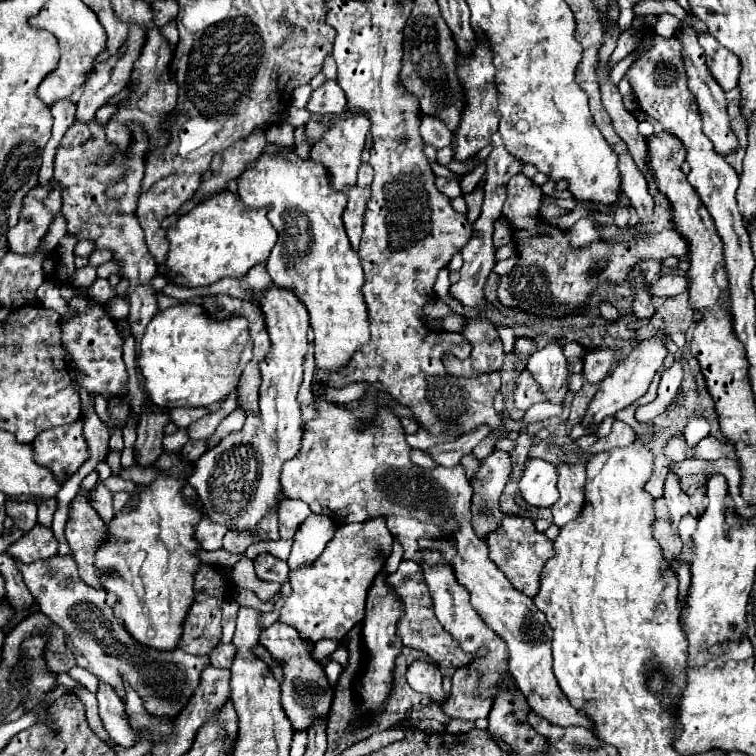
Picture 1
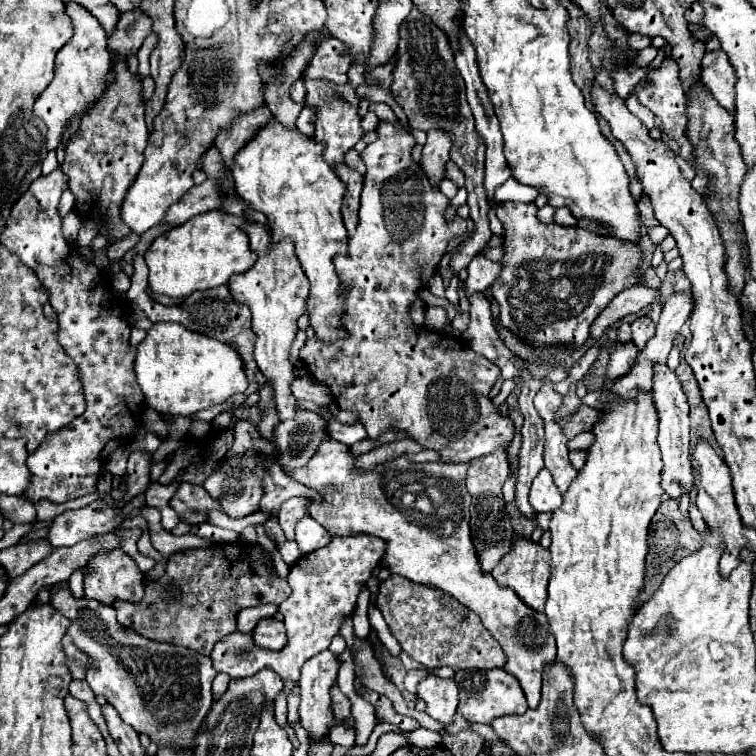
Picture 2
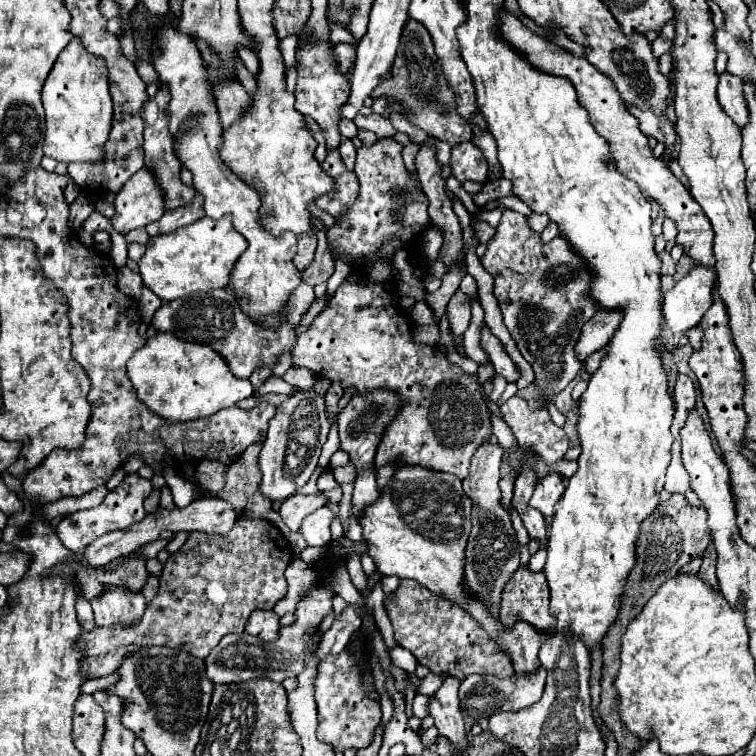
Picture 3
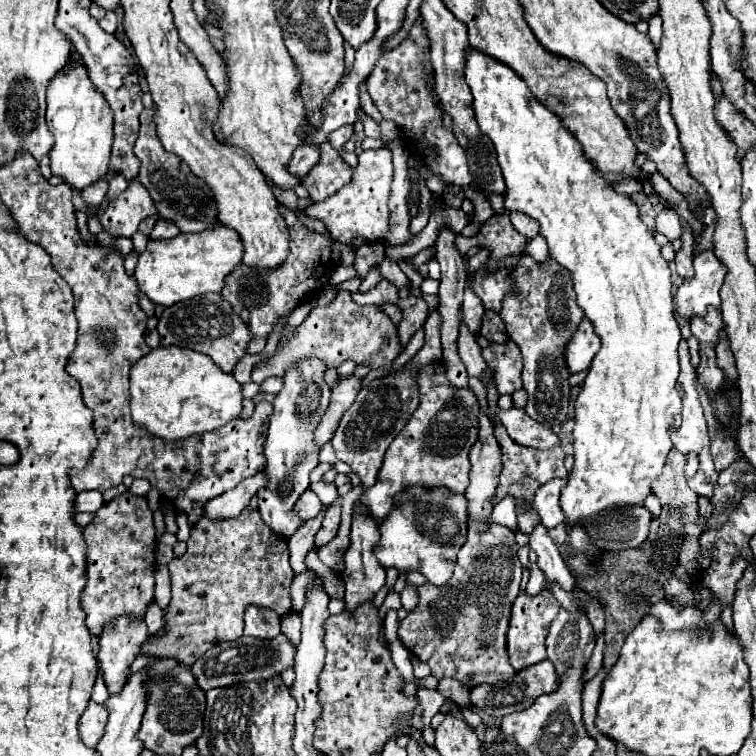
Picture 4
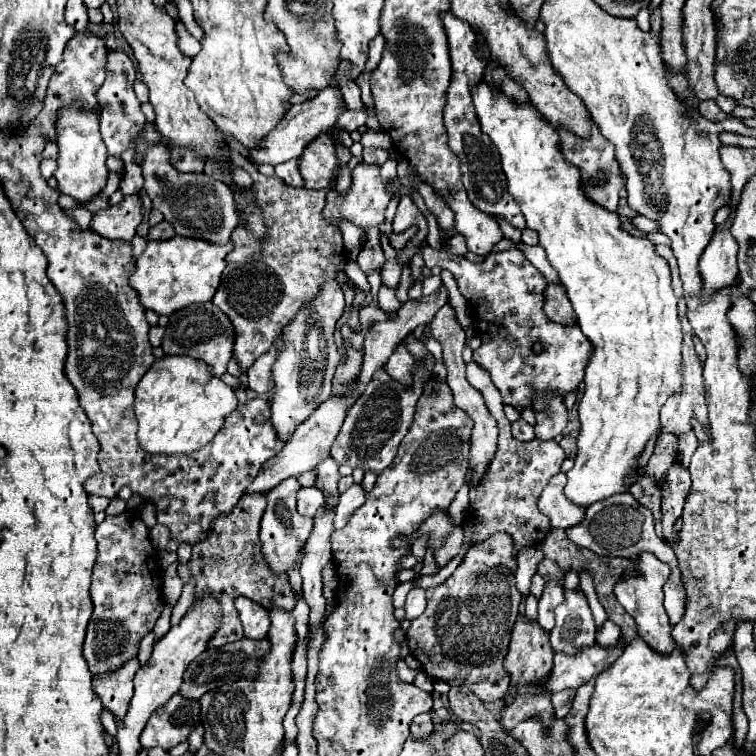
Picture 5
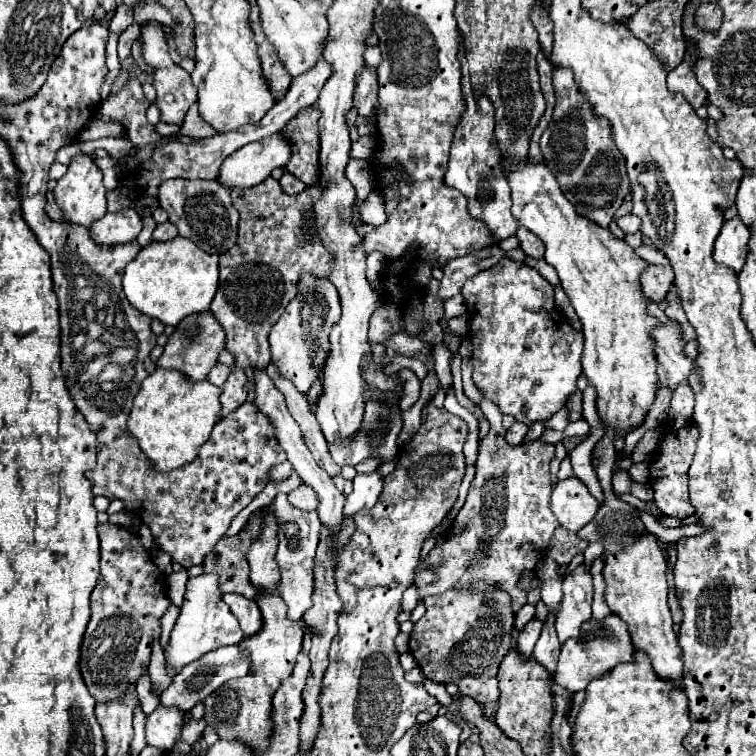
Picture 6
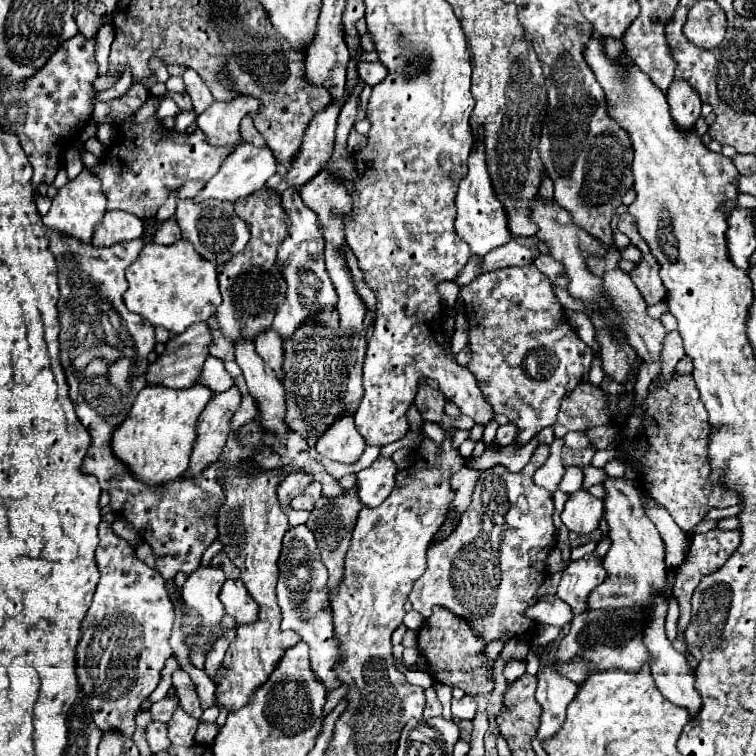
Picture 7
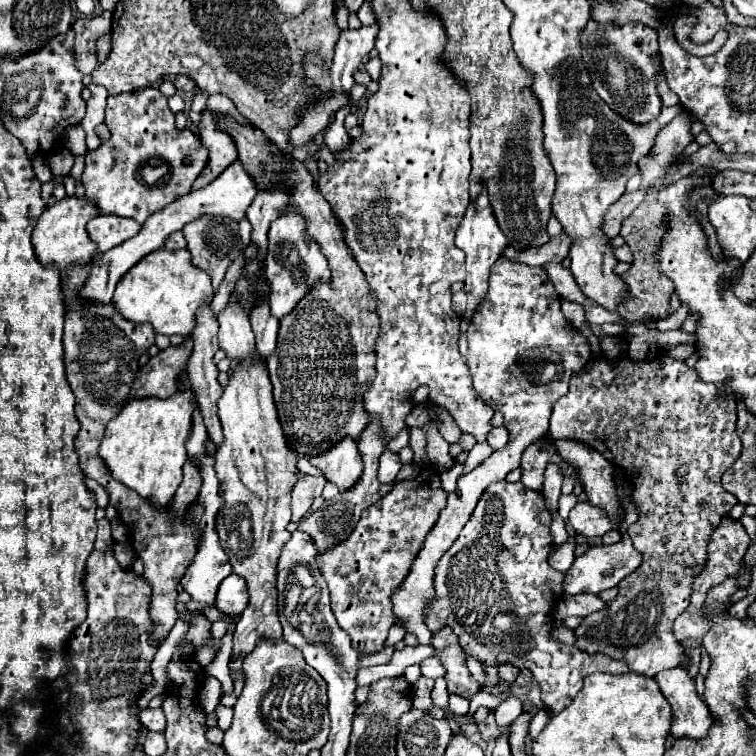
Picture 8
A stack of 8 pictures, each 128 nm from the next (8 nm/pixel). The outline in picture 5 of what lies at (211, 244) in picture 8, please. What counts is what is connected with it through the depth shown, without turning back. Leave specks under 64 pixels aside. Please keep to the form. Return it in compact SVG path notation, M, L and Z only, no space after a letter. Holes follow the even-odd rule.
M152 140L136 142L136 154L142 158L140 168L144 176L144 190L150 196L154 208L164 214L172 226L176 226L178 236L202 238L208 242L224 244L230 240L232 230L238 226L240 218L236 212L232 190L226 188L224 182L208 176L208 174L182 174L170 162L170 148L164 144L156 144Z

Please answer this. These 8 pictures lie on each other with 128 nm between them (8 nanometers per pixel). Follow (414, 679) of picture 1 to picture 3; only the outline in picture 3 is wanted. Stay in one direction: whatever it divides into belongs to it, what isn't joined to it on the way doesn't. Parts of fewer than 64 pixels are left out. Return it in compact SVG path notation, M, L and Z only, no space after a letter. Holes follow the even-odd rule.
M448 676L444 684L430 696L428 702L428 714L434 718L434 726L442 736L454 742L456 754L460 754L468 746L464 732L464 718L458 700L458 684L460 684L458 678Z

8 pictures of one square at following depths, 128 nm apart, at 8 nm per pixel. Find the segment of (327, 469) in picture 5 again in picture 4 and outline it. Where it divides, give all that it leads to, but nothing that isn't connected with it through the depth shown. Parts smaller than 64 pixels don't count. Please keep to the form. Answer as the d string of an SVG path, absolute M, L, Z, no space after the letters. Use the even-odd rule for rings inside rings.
M322 480L316 482L316 484L312 484L310 488L318 494L318 498L324 502L324 506L330 506L330 504L334 502L334 498L338 496L338 494L336 494L336 486L334 486L334 484L326 484L326 482L322 482ZM324 514L312 518L312 520L306 520L306 522L294 532L294 536L288 540L288 546L290 546L290 566L292 566L294 574L306 570L304 556L306 556L306 552L308 552L310 548L314 548L312 538L314 538L316 528L320 528L320 518L322 518L322 516L324 516Z

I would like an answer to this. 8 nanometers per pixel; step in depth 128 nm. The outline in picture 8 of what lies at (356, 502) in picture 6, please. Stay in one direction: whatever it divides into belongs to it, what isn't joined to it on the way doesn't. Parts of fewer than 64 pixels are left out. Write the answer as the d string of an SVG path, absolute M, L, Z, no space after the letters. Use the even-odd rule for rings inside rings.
M384 452L384 454L380 456L378 482L380 482L380 484L392 484L400 468L402 468L402 462L400 462L398 454L394 454L394 452Z

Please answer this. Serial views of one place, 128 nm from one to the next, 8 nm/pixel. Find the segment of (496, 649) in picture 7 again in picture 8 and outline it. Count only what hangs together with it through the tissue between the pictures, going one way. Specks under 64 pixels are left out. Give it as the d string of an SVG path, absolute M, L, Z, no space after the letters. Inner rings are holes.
M467 656L466 658L466 666L472 676L481 684L485 685L486 674L484 673L483 665L473 658Z

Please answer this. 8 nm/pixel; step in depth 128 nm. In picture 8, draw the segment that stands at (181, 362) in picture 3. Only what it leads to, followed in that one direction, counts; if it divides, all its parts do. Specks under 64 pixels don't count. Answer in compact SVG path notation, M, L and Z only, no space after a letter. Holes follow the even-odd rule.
M180 390L170 398L136 398L130 400L116 420L110 420L106 426L104 440L100 444L100 456L104 458L110 472L126 486L136 490L140 496L150 498L158 506L166 506L182 482L182 466L188 456L186 440L192 432L192 414L194 414L196 396L192 390Z

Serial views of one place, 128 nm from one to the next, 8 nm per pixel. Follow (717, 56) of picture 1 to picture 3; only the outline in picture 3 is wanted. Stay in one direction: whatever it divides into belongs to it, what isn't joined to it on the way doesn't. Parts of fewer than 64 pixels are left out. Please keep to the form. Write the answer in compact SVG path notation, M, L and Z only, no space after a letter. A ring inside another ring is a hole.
M730 72L718 74L718 102L738 126L744 126L744 122L748 122L748 110L744 106L744 94L740 90L738 76Z

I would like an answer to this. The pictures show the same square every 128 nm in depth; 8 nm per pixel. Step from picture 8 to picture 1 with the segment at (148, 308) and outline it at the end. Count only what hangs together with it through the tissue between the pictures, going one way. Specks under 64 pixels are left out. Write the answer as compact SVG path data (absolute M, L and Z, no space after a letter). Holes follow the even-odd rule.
M224 188L204 202L198 202L188 214L168 228L170 254L166 266L172 274L172 282L180 286L208 286L226 276L244 276L252 266L268 260L278 234L266 218L268 208L248 210L244 202L232 190Z

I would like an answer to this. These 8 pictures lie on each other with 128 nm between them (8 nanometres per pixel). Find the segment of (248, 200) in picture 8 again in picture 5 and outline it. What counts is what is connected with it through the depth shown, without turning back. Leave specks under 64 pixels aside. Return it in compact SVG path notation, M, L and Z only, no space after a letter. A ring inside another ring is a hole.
M326 88L322 90L316 98L306 100L302 104L292 106L292 110L288 110L288 114L284 116L284 122L280 122L280 126L276 126L276 130L272 130L272 134L268 134L268 138L264 138L264 146L250 150L250 156L262 164L280 164L280 162L288 162L296 156L300 156L304 152L304 148L322 132L328 132L336 120L340 118L340 114L346 110L346 102L344 96L340 92L340 88Z

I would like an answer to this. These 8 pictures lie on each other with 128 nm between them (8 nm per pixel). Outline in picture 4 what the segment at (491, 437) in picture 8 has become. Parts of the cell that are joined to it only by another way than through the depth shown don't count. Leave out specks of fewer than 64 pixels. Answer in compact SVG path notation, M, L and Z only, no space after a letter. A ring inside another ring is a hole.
M497 406L497 409L496 414L502 426L508 430L510 438L516 440L520 446L536 448L536 450L554 450L562 444L558 434L554 434L548 426L532 420L524 408L512 406L503 411Z

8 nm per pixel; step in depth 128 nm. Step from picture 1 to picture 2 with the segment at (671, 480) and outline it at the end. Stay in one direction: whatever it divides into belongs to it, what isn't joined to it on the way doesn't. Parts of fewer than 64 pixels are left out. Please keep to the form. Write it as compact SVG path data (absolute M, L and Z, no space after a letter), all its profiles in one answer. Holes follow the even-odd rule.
M664 364L656 366L652 392L654 392L656 408L658 408L658 414L660 414L658 416L660 418L660 424L658 424L658 446L662 450L662 462L664 462L662 488L664 488L664 492L672 500L680 502L682 492L692 486L692 464L690 464L690 452L688 452L688 442L690 442L690 438L688 438L688 434L690 434L690 418L688 418L688 412L690 412L690 406L688 406L686 394L682 390L678 378Z

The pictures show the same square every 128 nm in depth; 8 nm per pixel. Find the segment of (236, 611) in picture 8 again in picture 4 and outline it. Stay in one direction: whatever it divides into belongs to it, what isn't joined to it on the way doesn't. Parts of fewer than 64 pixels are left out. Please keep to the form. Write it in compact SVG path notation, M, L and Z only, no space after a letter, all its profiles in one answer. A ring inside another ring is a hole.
M248 606L244 614L244 634L256 638L274 638L280 634L280 616L268 608Z

